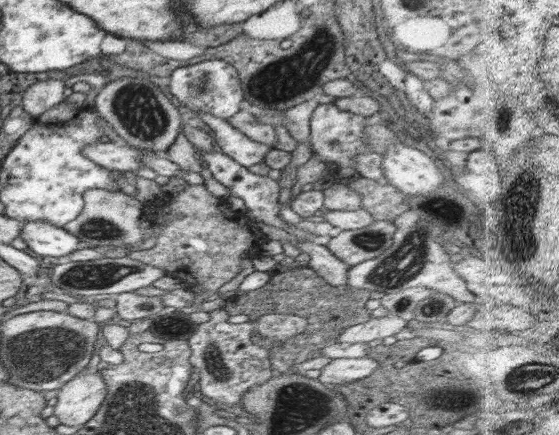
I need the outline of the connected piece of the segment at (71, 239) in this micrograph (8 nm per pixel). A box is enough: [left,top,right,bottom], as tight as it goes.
[20,222,81,261]

